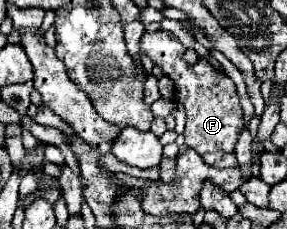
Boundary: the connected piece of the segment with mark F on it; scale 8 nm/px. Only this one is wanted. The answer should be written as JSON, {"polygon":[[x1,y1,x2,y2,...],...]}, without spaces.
{"polygon":[[165,30,145,32,141,36,141,52,145,52,153,64,157,64,163,74,171,76,175,82,177,98,183,100,183,106,187,110,187,124,185,124,185,144,213,168,233,168,237,166,235,160,235,142,239,138,239,132,245,128,243,110,235,92,235,84,231,78,221,74,217,68,213,68,207,60,201,60,195,66,187,66,183,60,185,46]]}

